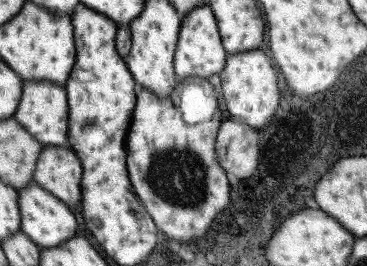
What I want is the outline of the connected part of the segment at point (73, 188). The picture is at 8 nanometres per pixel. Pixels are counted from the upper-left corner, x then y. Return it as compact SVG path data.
M43 145L39 151L32 180L62 200L73 212L79 210L81 166L65 146Z

